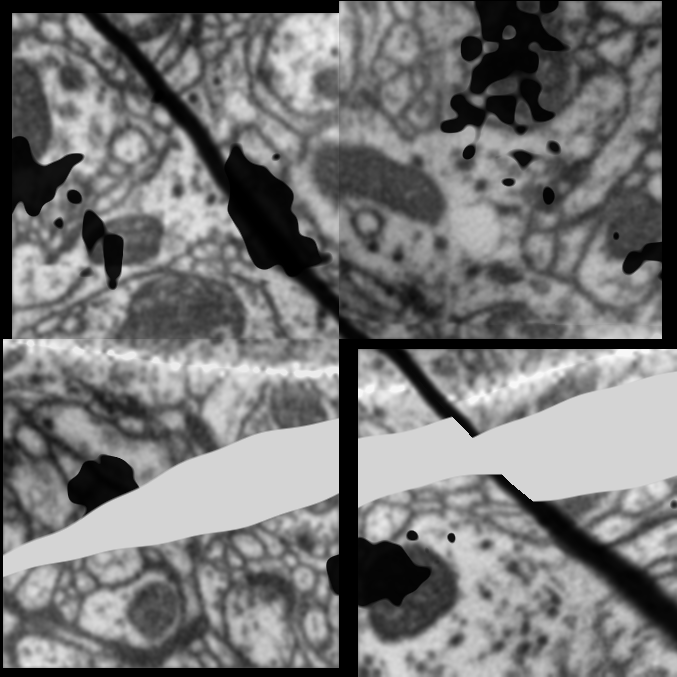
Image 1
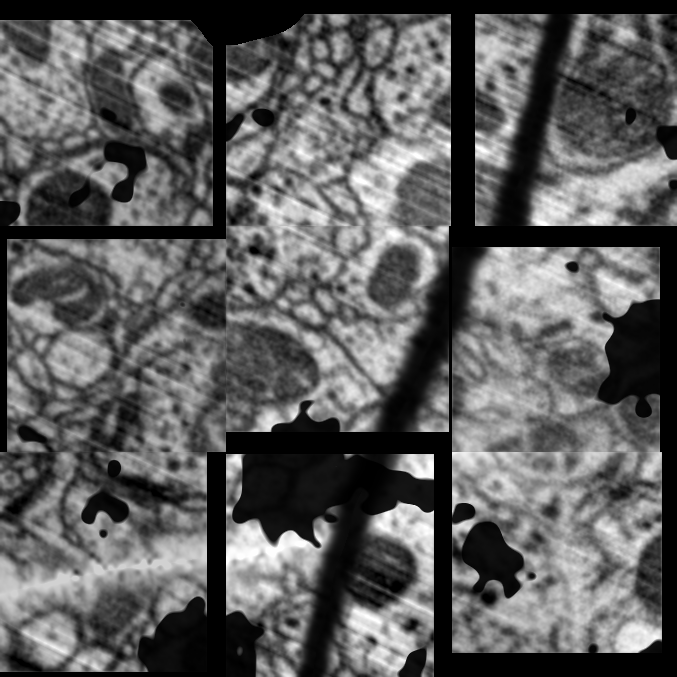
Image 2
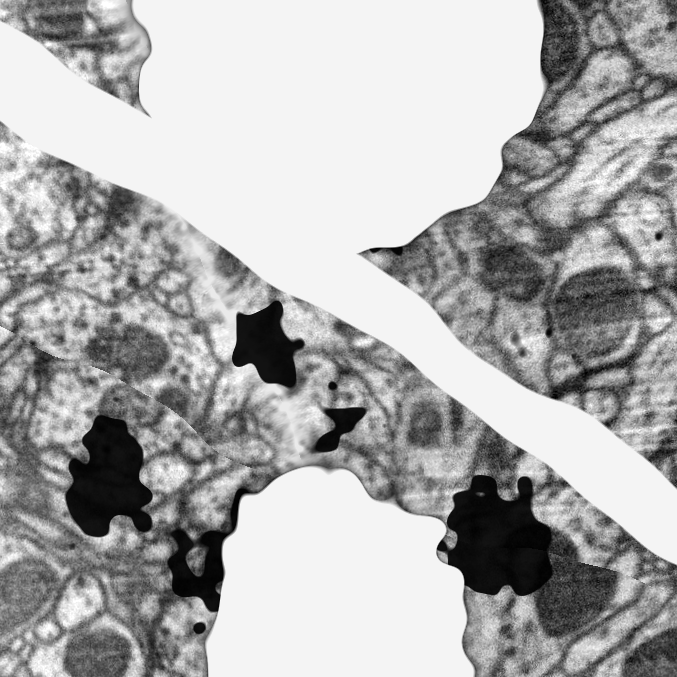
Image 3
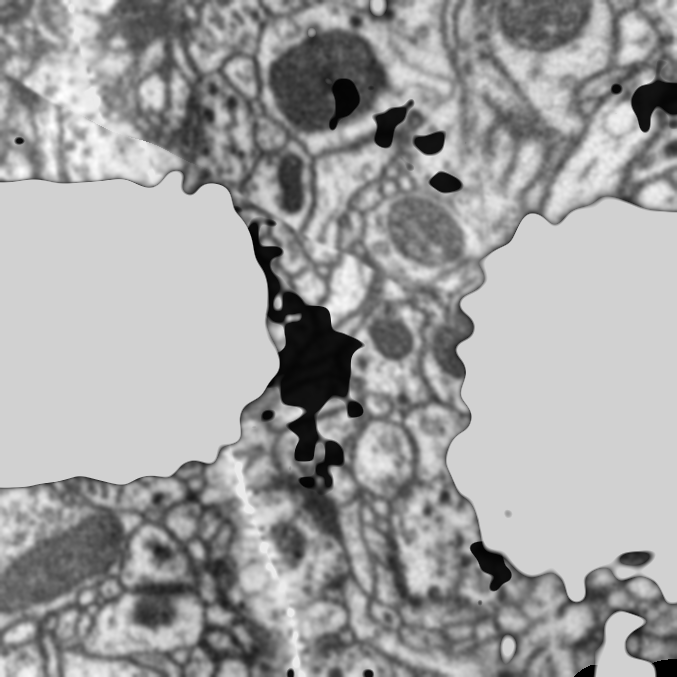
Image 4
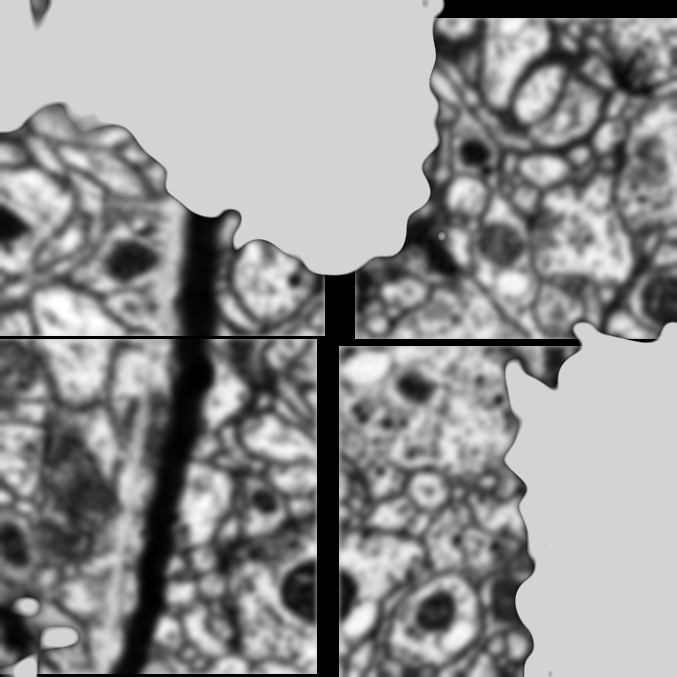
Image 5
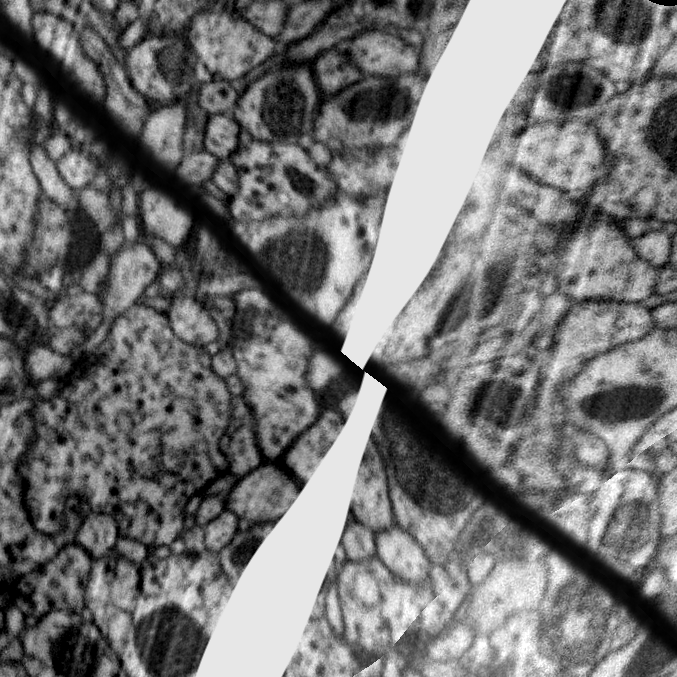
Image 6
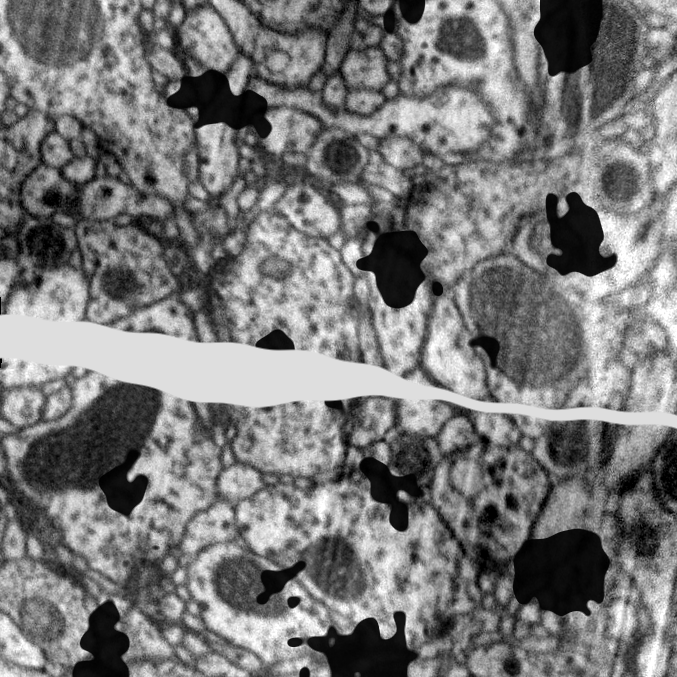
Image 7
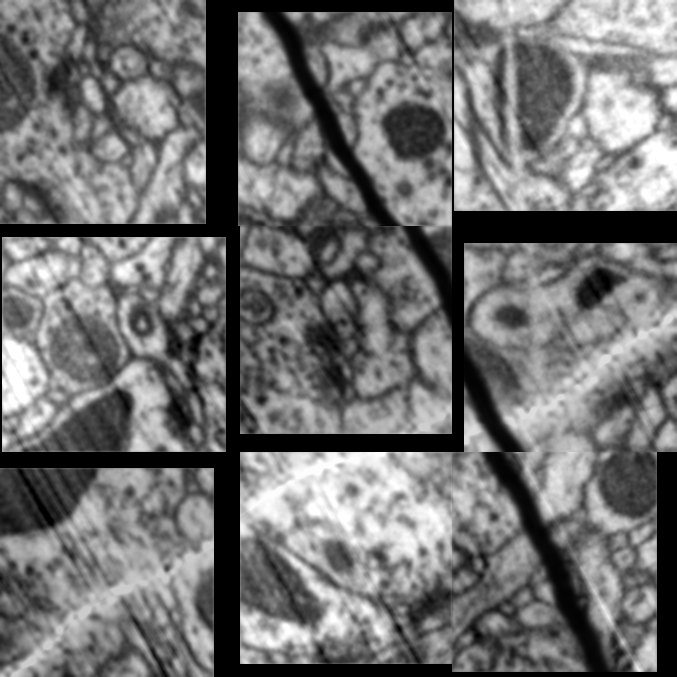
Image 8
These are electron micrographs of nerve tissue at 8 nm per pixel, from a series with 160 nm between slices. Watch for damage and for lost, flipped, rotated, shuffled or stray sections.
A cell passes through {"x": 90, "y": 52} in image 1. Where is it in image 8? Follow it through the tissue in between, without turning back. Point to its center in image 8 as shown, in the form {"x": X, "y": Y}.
{"x": 145, "y": 105}

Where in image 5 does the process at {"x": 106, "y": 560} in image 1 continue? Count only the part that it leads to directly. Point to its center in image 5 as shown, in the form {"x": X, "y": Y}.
{"x": 434, "y": 625}

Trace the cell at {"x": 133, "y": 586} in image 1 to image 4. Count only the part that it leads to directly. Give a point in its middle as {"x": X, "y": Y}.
{"x": 149, "y": 621}

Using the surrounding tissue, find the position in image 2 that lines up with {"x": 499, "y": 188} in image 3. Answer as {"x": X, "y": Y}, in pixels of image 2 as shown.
{"x": 539, "y": 282}

